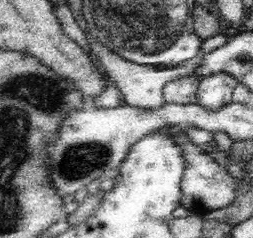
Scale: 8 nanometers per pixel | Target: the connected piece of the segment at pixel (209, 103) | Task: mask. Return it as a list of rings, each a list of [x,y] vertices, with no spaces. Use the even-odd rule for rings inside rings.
[[[215,73],[205,77],[199,82],[196,104],[209,111],[219,111],[225,105],[234,102],[232,95],[237,84],[237,80],[225,73]]]

